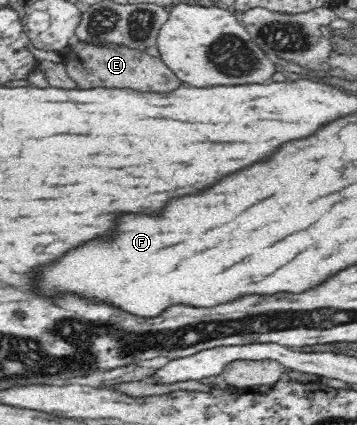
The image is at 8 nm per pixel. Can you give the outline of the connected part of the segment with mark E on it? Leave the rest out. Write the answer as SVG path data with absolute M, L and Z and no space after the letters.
M74 39L62 53L62 63L67 76L79 89L131 87L143 93L169 93L183 85L159 56L131 48L127 44L115 44L115 42L95 44Z

